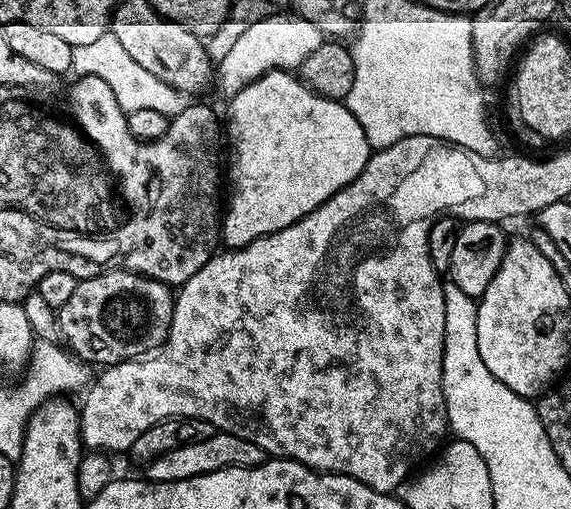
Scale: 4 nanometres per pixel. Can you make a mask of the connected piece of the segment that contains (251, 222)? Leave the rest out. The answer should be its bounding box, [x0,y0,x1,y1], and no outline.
[220,71,371,248]

